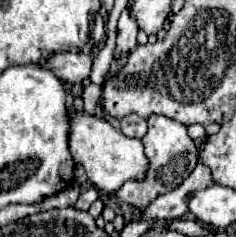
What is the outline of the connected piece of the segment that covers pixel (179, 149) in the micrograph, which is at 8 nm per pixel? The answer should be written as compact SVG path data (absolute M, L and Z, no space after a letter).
M162 115L148 117L148 133L142 137L142 143L144 143L144 151L150 159L150 169L148 169L146 181L144 183L124 183L116 191L120 201L130 203L138 209L144 209L154 197L178 187L194 171L196 161L198 161L198 149L196 149L194 141L188 137L186 125L172 121L168 117L162 117Z

